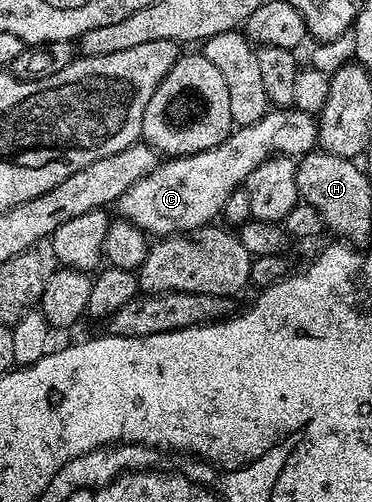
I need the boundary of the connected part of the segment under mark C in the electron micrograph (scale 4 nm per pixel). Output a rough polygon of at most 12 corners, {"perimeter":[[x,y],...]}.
{"perimeter":[[274,108],[159,163],[116,201],[155,237],[211,223],[269,156],[315,151],[318,120]]}

